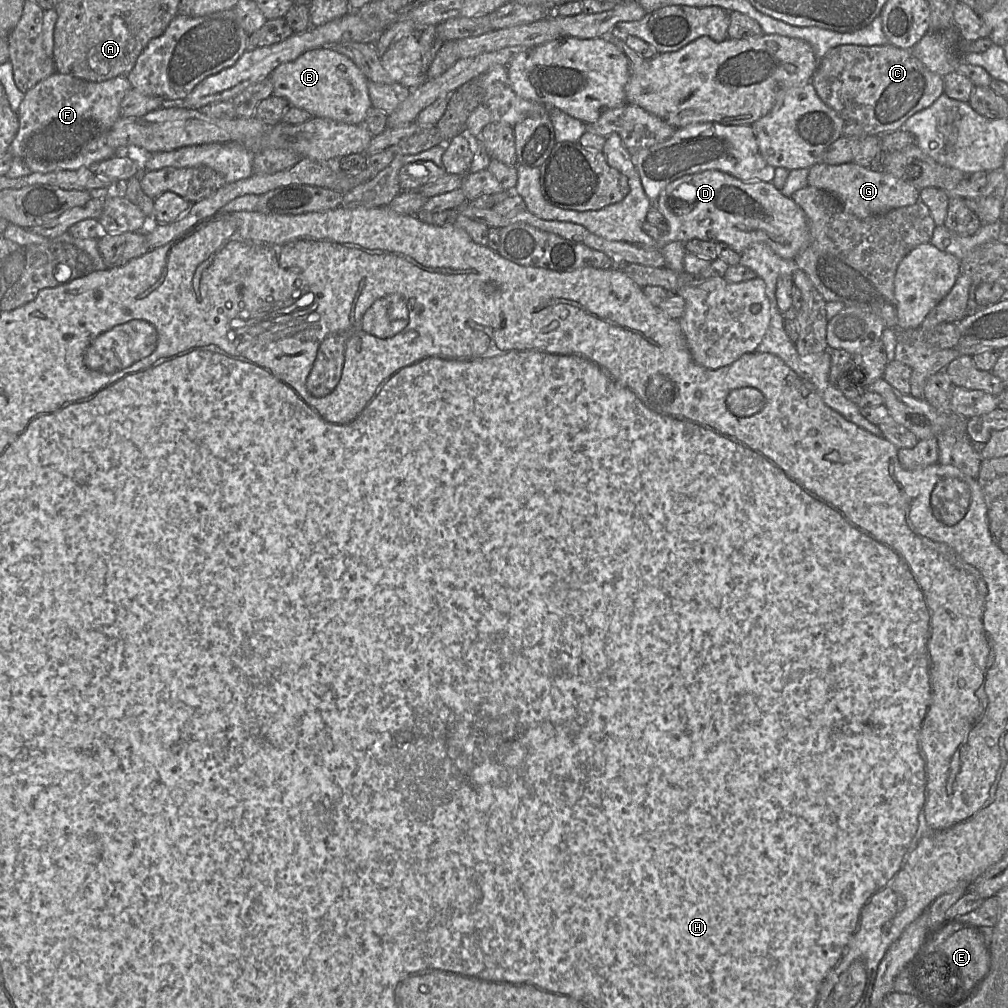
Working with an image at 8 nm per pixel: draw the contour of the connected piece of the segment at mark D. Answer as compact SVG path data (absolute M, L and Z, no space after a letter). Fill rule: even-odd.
M718 170L685 175L671 182L661 191L655 206L669 226L668 231L656 242L658 249L670 242L686 243L698 239L726 243L734 251L742 254L754 243L765 243L781 258L794 259L810 241L805 214L791 197L784 196L771 182L742 181Z

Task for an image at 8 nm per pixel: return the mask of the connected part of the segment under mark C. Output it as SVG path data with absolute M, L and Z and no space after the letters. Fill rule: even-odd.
M891 44L879 46L841 45L831 49L820 61L811 81L819 98L833 109L844 121L856 122L864 130L865 136L882 136L883 134L897 131L902 128L905 121L915 113L931 106L944 93L943 77L930 71L913 54L911 49L901 49Z

